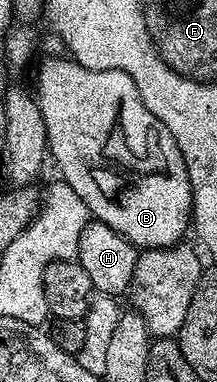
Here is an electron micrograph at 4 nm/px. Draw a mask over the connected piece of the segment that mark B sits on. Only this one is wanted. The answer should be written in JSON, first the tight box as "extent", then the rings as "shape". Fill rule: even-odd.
{"extent":[36,57,194,250],"shape":[[[69,57],[46,58],[38,66],[36,97],[46,129],[49,157],[58,165],[61,181],[67,182],[84,200],[97,221],[108,224],[136,248],[155,250],[177,246],[188,234],[192,222],[194,197],[188,180],[184,156],[168,128],[144,104],[128,72],[86,70]]]}

